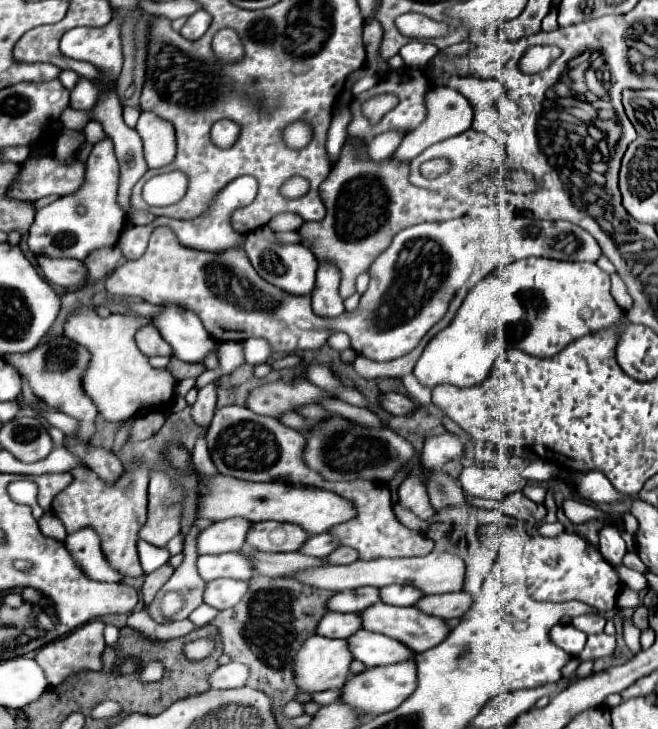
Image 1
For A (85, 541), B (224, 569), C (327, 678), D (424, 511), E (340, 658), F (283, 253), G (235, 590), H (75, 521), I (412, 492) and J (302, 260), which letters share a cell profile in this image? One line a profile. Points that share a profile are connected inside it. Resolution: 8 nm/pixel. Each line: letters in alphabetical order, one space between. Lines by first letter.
A
B
C E
D I
F J
G
H

